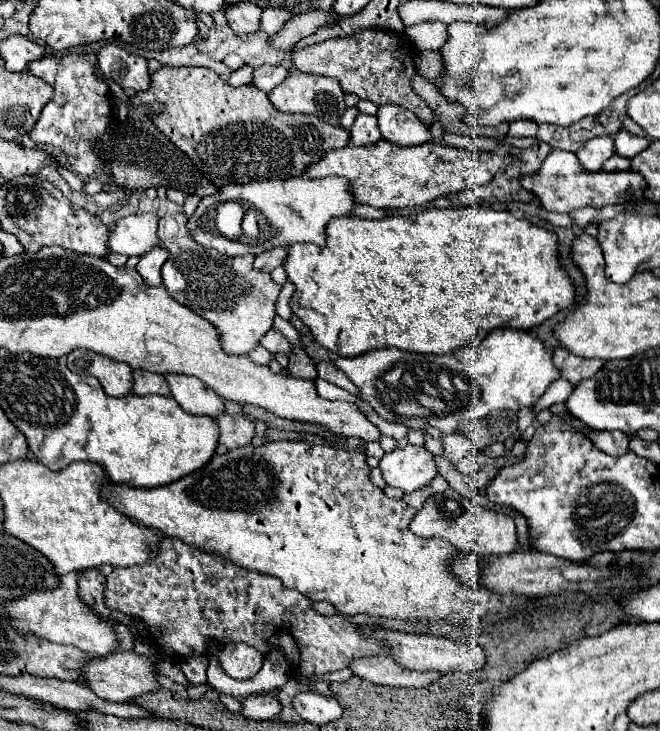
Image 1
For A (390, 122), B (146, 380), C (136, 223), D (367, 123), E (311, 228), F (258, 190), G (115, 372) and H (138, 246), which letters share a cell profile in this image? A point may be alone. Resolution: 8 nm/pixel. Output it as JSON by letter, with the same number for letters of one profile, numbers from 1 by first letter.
{"A":1,"B":2,"C":3,"D":4,"E":5,"F":5,"G":6,"H":3}

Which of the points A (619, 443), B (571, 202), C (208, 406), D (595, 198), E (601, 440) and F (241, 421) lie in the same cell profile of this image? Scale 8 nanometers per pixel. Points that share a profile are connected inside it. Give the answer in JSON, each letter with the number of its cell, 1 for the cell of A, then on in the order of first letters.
{"A":1,"B":2,"C":3,"D":2,"E":1,"F":4}

